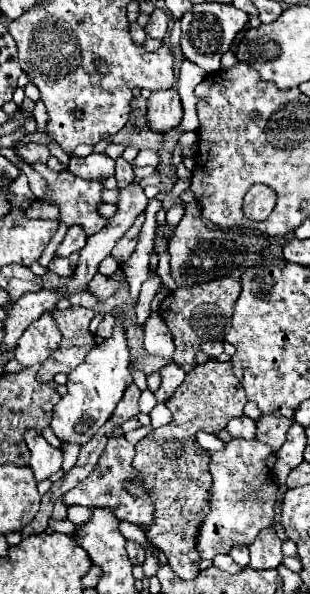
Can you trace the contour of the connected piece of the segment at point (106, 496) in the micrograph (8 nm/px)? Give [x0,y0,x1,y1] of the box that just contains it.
[63,436,155,526]

